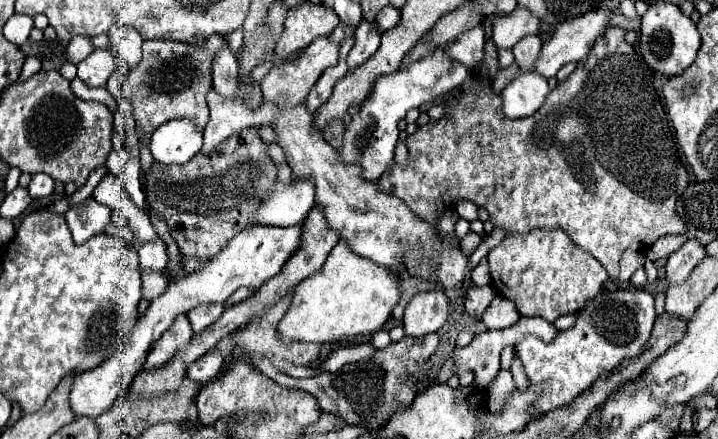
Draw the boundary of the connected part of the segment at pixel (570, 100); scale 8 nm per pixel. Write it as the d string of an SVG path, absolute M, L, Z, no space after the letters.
M608 26L606 32L594 42L588 58L578 62L576 70L564 82L560 82L546 96L546 102L542 104L542 108L534 116L528 116L528 118L516 118L516 120L504 118L502 98L500 98L500 94L496 94L492 90L492 82L484 82L480 74L472 72L466 78L466 82L460 88L454 88L452 96L446 100L446 108L450 112L436 122L428 122L426 126L420 126L416 130L416 134L408 136L408 140L406 140L408 150L410 150L408 166L404 168L404 166L394 164L390 170L386 170L382 174L382 178L378 180L378 188L402 198L414 214L418 214L420 218L424 218L432 226L438 224L438 212L442 210L442 206L452 206L456 200L466 198L466 200L472 200L476 206L486 208L490 214L490 222L498 228L504 228L506 234L528 234L530 230L536 230L536 228L562 228L576 246L584 248L588 254L592 254L606 268L610 280L618 280L618 274L620 274L618 260L620 260L624 250L628 250L628 248L646 250L648 246L652 246L652 242L656 242L656 238L660 238L664 234L682 234L684 232L684 222L678 218L674 206L676 206L676 200L680 198L680 194L688 186L688 172L682 166L682 162L674 150L670 134L668 134L668 142L662 140L662 136L666 138L666 134L664 134L664 128L660 126L662 122L660 122L658 112L656 112L656 106L662 102L660 102L656 88L654 88L654 72L648 68L644 58L634 50L634 46L630 46L624 40L624 34L626 34L626 30L622 30L620 26Z

